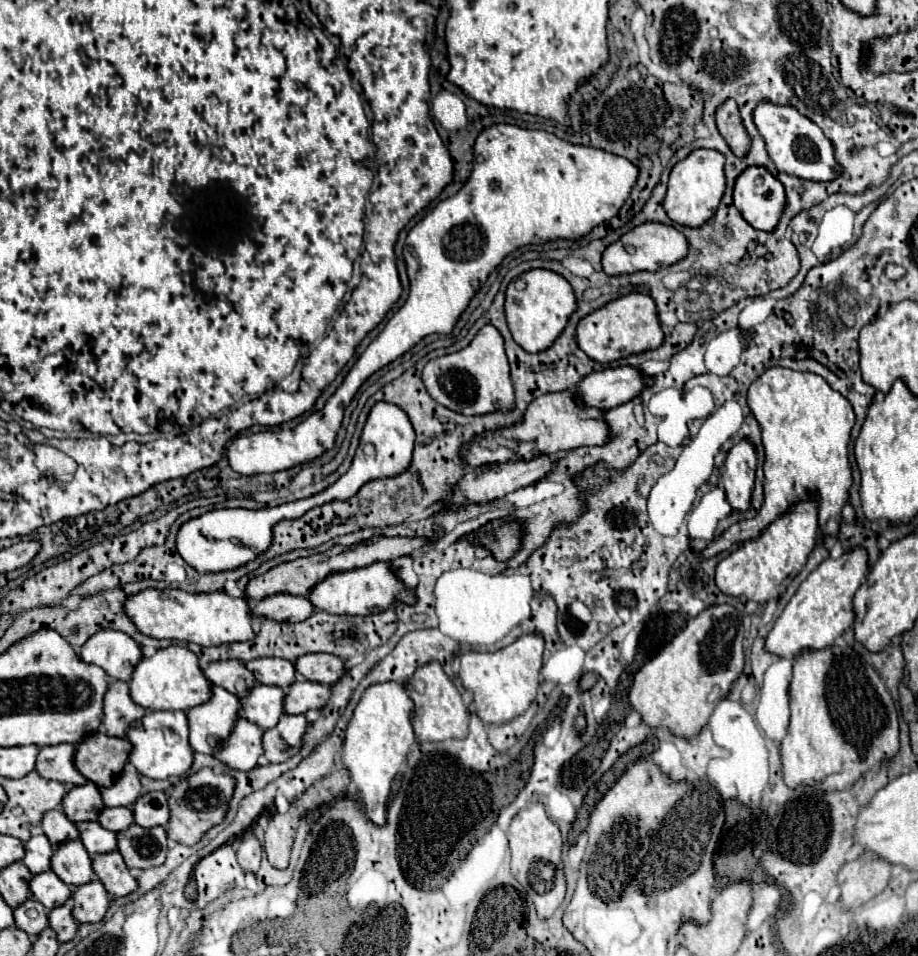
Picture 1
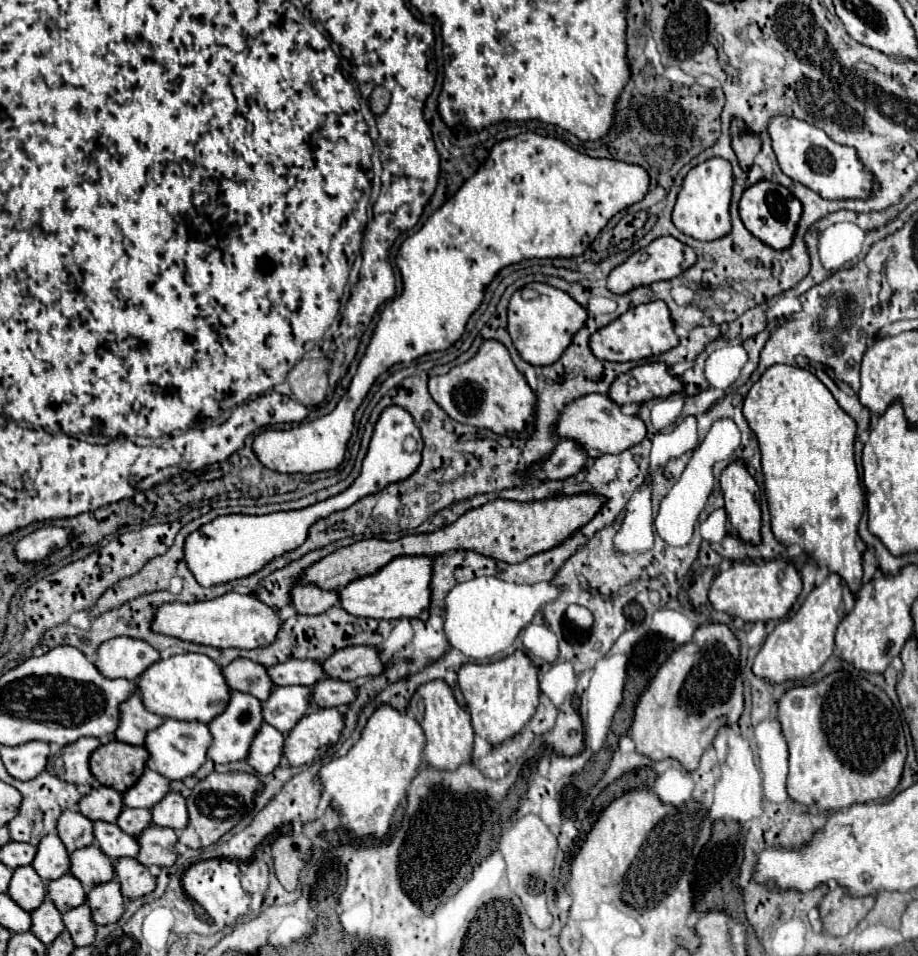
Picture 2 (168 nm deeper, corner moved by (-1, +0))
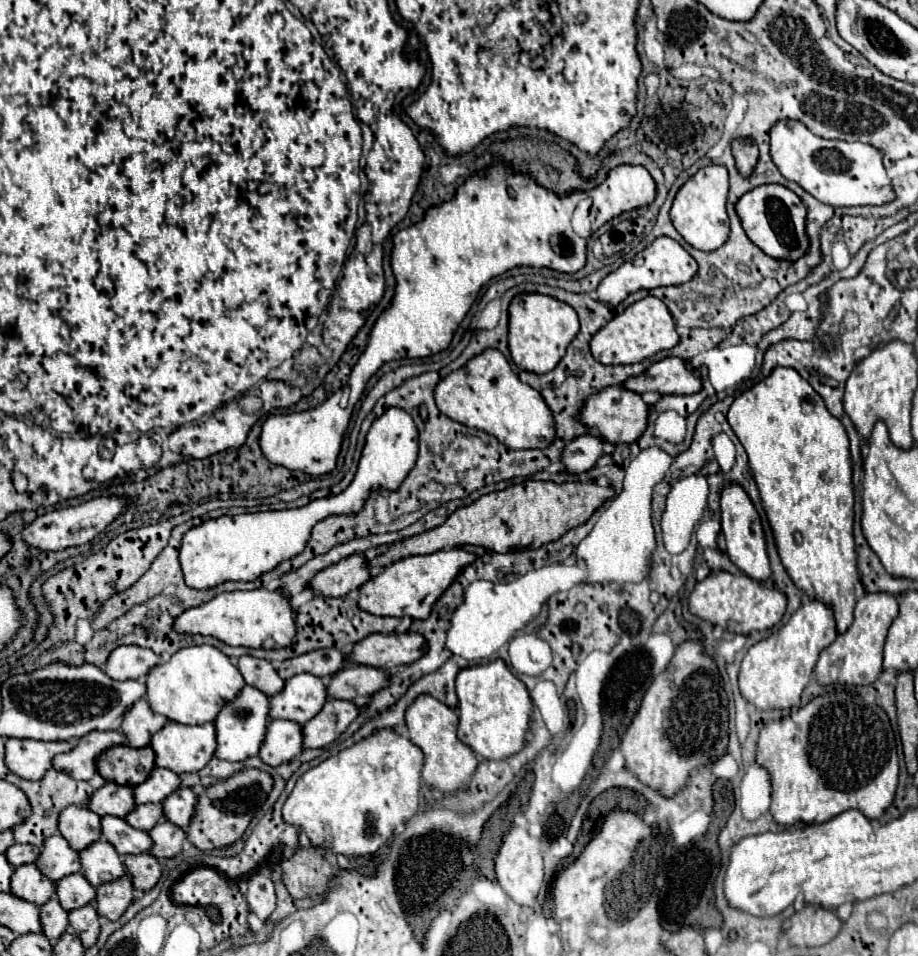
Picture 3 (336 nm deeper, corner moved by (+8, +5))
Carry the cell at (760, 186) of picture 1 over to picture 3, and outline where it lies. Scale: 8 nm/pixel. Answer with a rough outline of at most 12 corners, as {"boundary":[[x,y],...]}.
{"boundary":[[780,184],[738,200],[748,238],[770,258],[808,252],[806,206]]}

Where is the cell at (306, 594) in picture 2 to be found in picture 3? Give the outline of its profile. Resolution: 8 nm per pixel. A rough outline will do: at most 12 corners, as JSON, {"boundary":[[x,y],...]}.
{"boundary":[[366,554],[318,572],[310,588],[346,596],[372,578]]}

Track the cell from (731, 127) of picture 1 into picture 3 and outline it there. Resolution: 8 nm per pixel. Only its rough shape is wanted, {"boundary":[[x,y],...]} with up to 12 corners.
{"boundary":[[752,140],[732,142],[736,168],[752,176],[758,162],[758,146]]}

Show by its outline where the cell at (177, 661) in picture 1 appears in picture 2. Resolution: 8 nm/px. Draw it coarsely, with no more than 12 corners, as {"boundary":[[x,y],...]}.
{"boundary":[[201,653],[137,677],[147,711],[209,723],[225,709],[221,667]]}

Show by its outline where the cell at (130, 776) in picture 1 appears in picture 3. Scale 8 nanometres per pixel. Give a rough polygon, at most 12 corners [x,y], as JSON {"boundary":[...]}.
{"boundary":[[154,768],[134,788],[136,804],[164,802],[180,788],[180,776]]}

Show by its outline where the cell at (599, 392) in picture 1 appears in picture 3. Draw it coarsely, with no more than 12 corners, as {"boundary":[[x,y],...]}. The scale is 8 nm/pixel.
{"boundary":[[664,358],[624,388],[640,394],[696,394],[702,380],[682,358]]}

